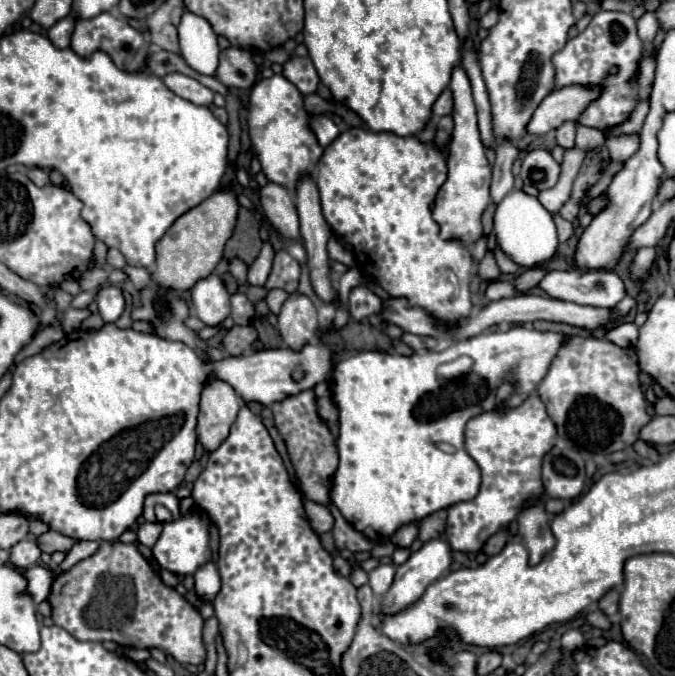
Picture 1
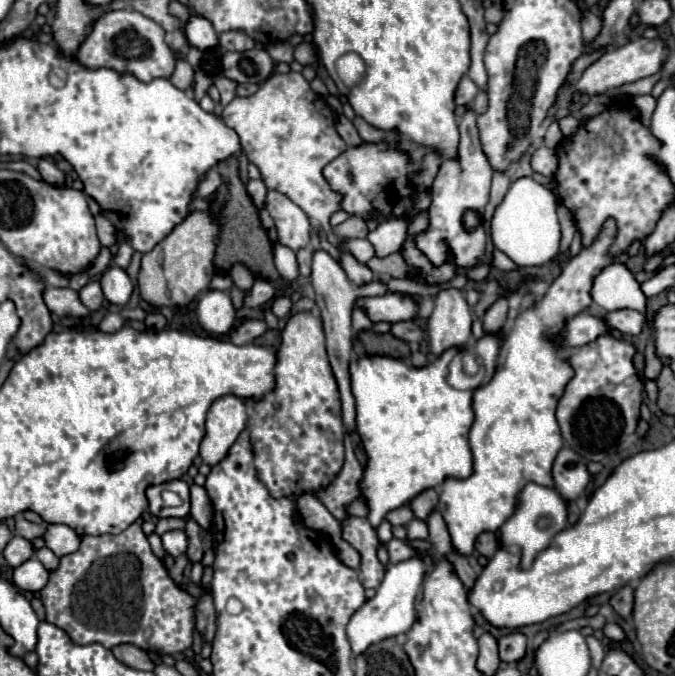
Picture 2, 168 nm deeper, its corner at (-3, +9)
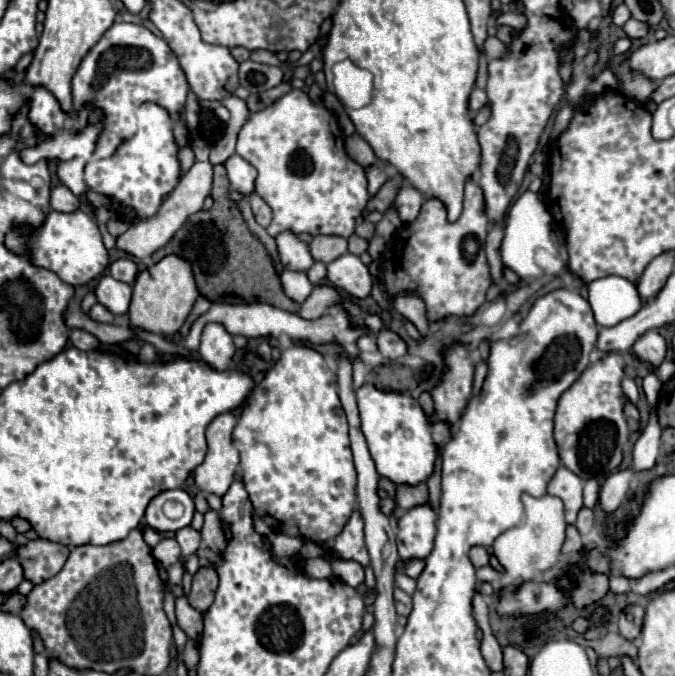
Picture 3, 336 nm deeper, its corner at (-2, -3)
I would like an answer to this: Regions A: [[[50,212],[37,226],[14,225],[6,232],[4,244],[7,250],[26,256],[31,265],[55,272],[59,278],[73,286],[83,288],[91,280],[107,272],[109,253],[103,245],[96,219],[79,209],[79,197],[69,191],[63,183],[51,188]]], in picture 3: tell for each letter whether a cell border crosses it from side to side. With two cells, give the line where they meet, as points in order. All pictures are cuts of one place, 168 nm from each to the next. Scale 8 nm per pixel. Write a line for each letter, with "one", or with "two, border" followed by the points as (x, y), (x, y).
A: two, border (50, 209), (58, 211), (78, 209)

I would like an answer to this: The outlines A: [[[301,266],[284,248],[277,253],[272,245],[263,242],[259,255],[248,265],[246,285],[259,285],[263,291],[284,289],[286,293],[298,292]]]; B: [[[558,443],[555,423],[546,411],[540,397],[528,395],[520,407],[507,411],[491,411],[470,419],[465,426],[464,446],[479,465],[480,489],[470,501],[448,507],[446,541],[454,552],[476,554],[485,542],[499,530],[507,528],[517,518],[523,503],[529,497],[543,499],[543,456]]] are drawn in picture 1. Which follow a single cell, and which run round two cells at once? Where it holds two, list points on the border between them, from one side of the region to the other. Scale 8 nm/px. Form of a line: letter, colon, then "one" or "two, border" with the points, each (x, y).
A: two, border (275, 253), (269, 274), (262, 288)
B: one

